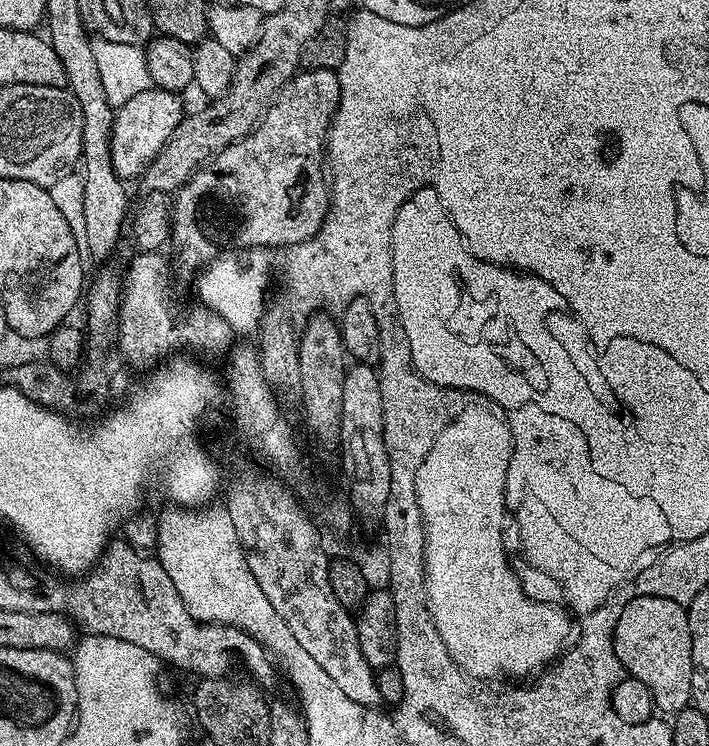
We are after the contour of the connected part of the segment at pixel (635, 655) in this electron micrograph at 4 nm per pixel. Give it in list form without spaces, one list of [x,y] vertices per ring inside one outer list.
[[[636,596],[619,609],[610,635],[625,673],[650,690],[659,711],[675,714],[692,704],[692,635],[683,603],[668,596]]]

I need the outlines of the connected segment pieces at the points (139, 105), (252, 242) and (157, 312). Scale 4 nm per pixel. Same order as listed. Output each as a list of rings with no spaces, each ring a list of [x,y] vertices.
[[[150,87],[142,90],[142,94],[134,94],[134,98],[115,109],[109,146],[113,168],[121,178],[143,177],[144,171],[152,165],[156,155],[163,150],[186,115],[186,109],[180,105],[180,99],[177,93]]]
[[[310,69],[297,71],[296,75],[276,93],[276,99],[268,105],[265,113],[260,118],[256,129],[248,136],[242,137],[234,142],[229,148],[217,152],[204,167],[199,168],[196,173],[184,183],[179,192],[175,193],[172,206],[172,234],[170,237],[171,247],[176,247],[175,267],[184,272],[199,273],[201,269],[212,263],[221,254],[231,253],[232,248],[277,248],[283,250],[291,248],[294,244],[306,242],[310,237],[316,236],[318,230],[324,225],[324,219],[328,216],[328,205],[330,203],[330,184],[326,179],[326,141],[328,128],[332,125],[332,115],[340,101],[340,78],[335,71],[330,69]]]
[[[159,252],[137,253],[127,274],[123,275],[119,318],[117,320],[117,351],[127,364],[142,370],[162,359],[172,340],[174,318],[170,292],[171,263]]]

